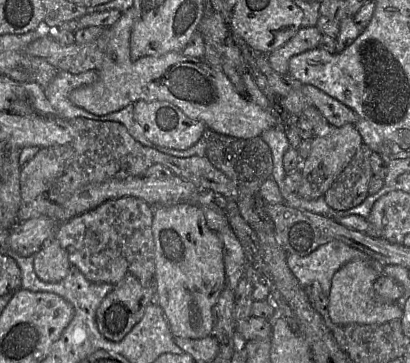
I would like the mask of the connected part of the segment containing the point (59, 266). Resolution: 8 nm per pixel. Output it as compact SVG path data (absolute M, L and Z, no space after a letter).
M53 237L36 254L34 254L34 271L43 281L57 283L68 274L71 263L66 251Z

